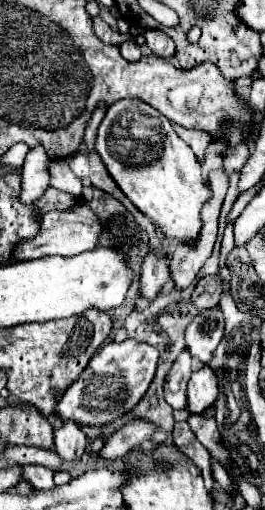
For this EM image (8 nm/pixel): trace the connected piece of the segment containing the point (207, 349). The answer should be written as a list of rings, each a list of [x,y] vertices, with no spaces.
[[[218,307],[200,311],[186,327],[186,349],[192,357],[208,363],[224,333],[224,319]]]

